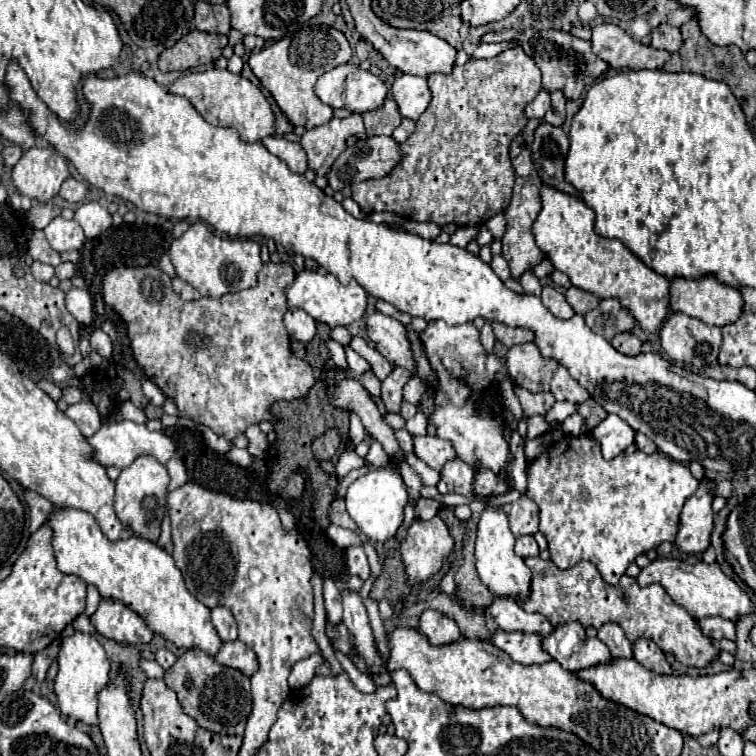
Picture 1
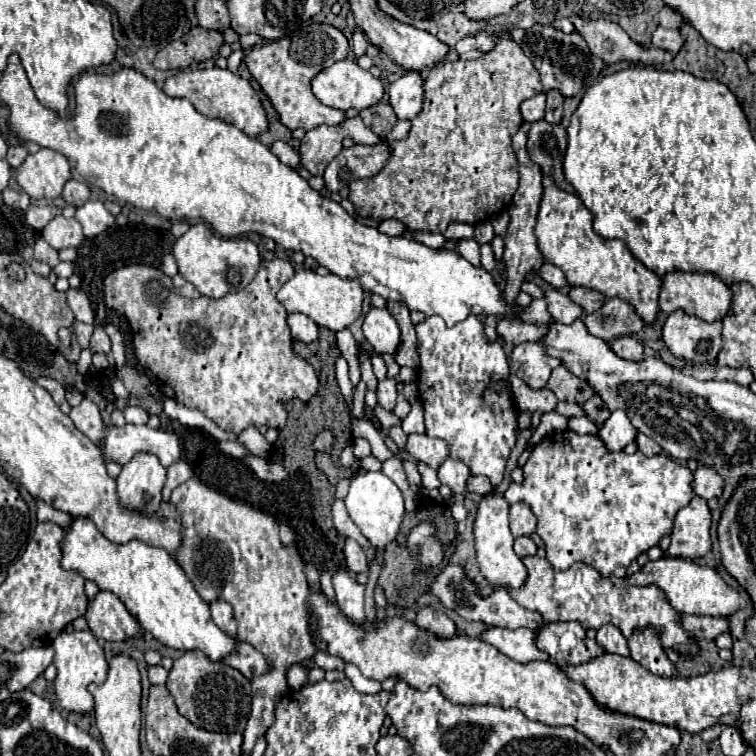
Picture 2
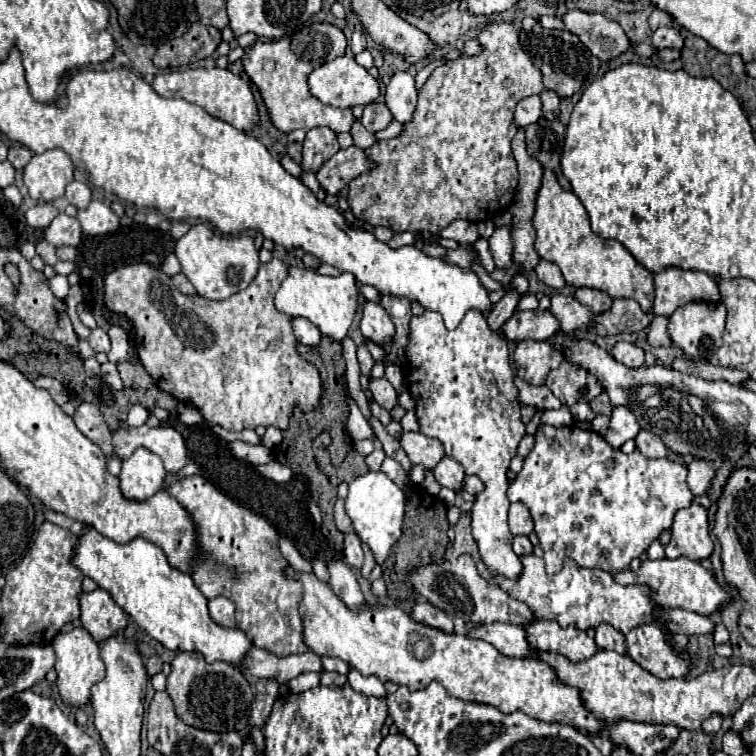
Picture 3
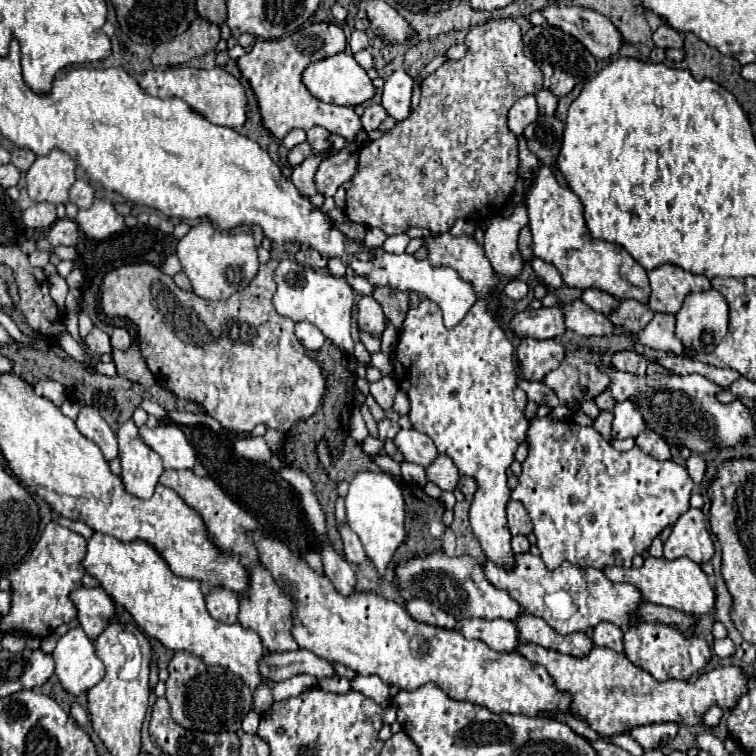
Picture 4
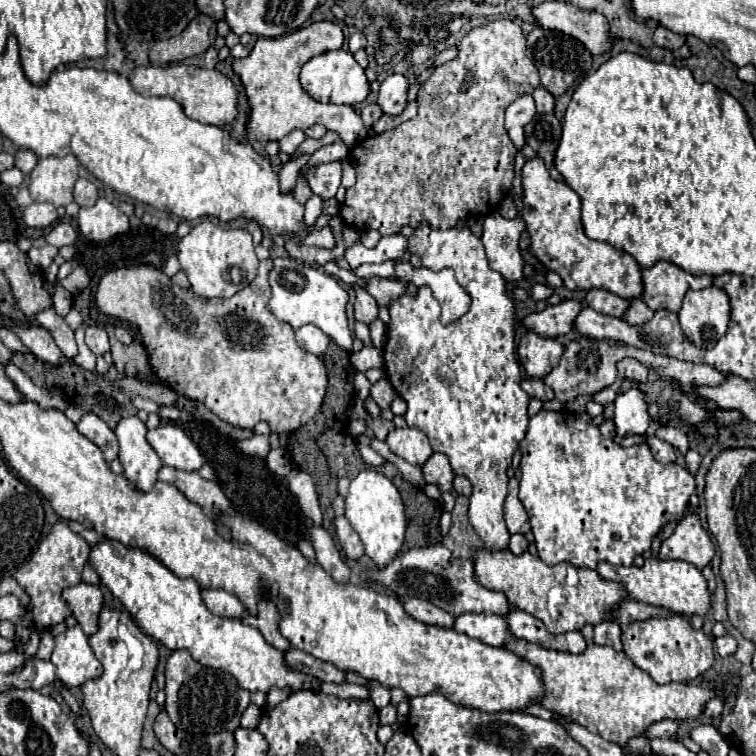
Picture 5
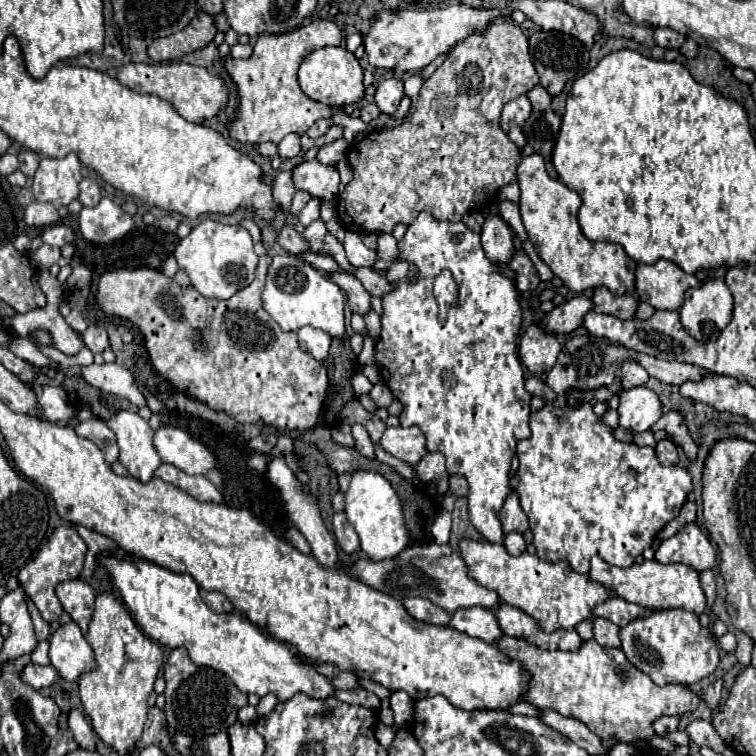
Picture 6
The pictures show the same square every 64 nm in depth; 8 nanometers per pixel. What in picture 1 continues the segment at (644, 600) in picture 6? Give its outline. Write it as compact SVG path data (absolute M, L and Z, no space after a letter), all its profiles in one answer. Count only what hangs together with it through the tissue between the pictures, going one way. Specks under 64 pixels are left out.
M656 558L646 568L642 568L638 576L640 586L648 586L654 582L658 582L676 604L684 606L698 620L708 616L720 616L724 620L736 622L740 616L754 612L754 602L750 600L750 596L730 576L726 576L716 562L688 564L680 558Z

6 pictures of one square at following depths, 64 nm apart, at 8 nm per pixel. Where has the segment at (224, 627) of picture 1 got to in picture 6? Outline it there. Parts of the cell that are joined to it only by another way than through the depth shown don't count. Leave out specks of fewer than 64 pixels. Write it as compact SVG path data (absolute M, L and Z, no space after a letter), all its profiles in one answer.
M200 588L200 596L208 604L208 608L212 608L212 612L234 612L232 602L222 592L210 592Z

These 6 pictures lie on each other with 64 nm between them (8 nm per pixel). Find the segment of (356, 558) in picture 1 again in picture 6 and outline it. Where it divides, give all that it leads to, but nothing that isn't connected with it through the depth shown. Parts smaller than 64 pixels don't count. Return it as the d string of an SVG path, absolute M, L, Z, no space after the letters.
M344 512L334 514L332 526L334 526L336 542L340 544L340 548L342 548L346 554L354 554L354 552L360 550L360 538L358 538L356 530L350 526L350 522L346 520L346 514L344 514Z

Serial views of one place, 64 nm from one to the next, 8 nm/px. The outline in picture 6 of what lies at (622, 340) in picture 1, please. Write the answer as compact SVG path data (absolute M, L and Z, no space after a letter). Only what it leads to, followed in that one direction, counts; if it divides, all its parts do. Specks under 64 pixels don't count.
M628 360L620 366L620 378L624 390L630 390L634 386L644 386L648 380L648 372L636 360Z

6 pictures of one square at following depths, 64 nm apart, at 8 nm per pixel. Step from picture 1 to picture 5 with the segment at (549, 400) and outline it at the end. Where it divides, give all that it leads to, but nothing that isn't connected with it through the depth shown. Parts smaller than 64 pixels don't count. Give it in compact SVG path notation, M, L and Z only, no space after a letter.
M524 378L524 380L520 382L520 386L524 388L524 392L526 392L530 398L538 398L538 400L542 400L542 402L554 398L552 388L548 388L540 378Z

